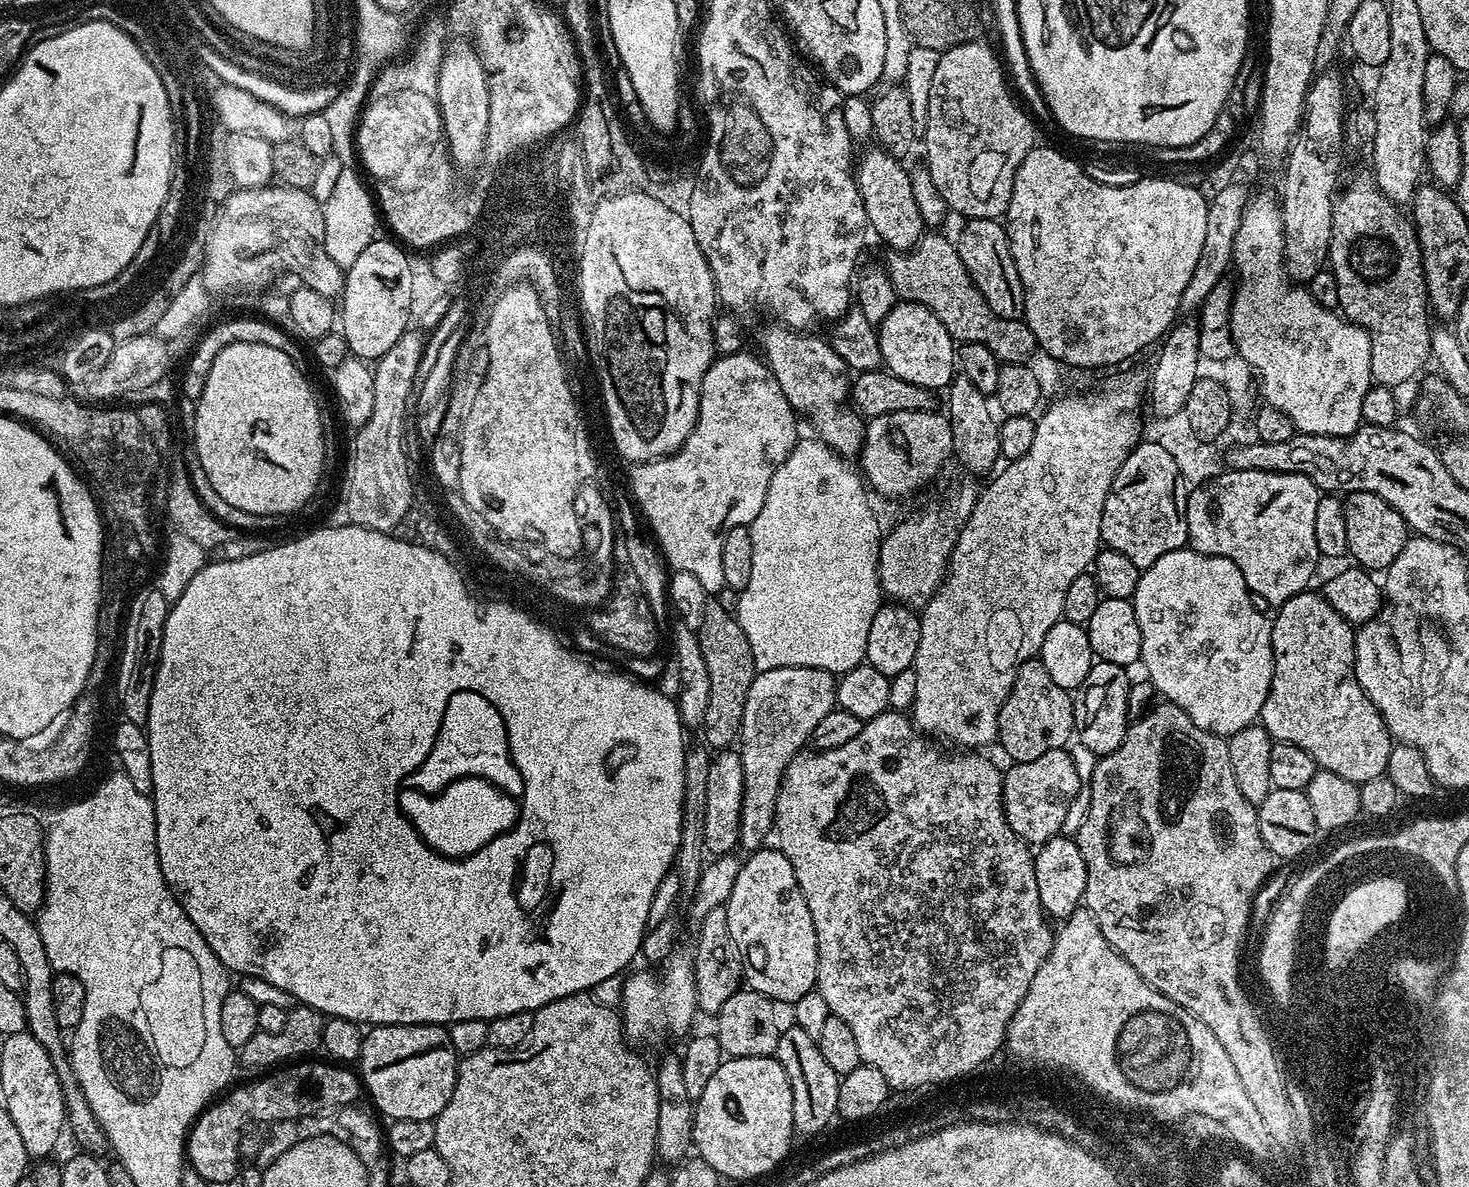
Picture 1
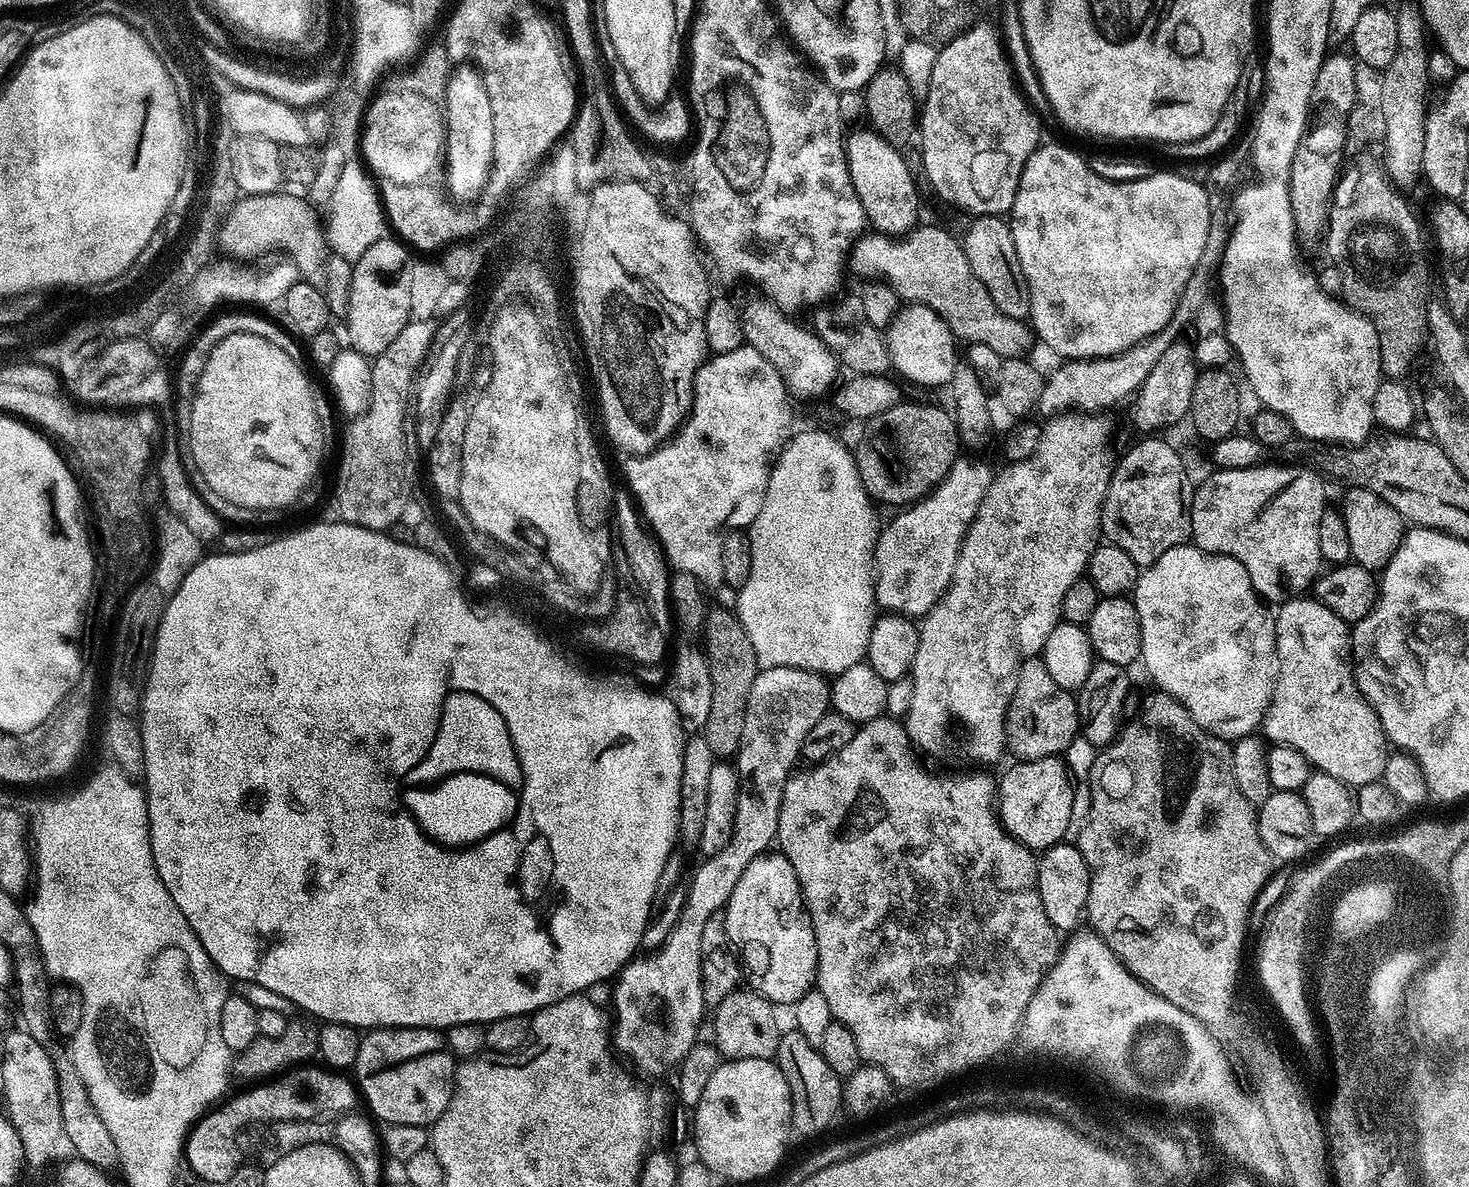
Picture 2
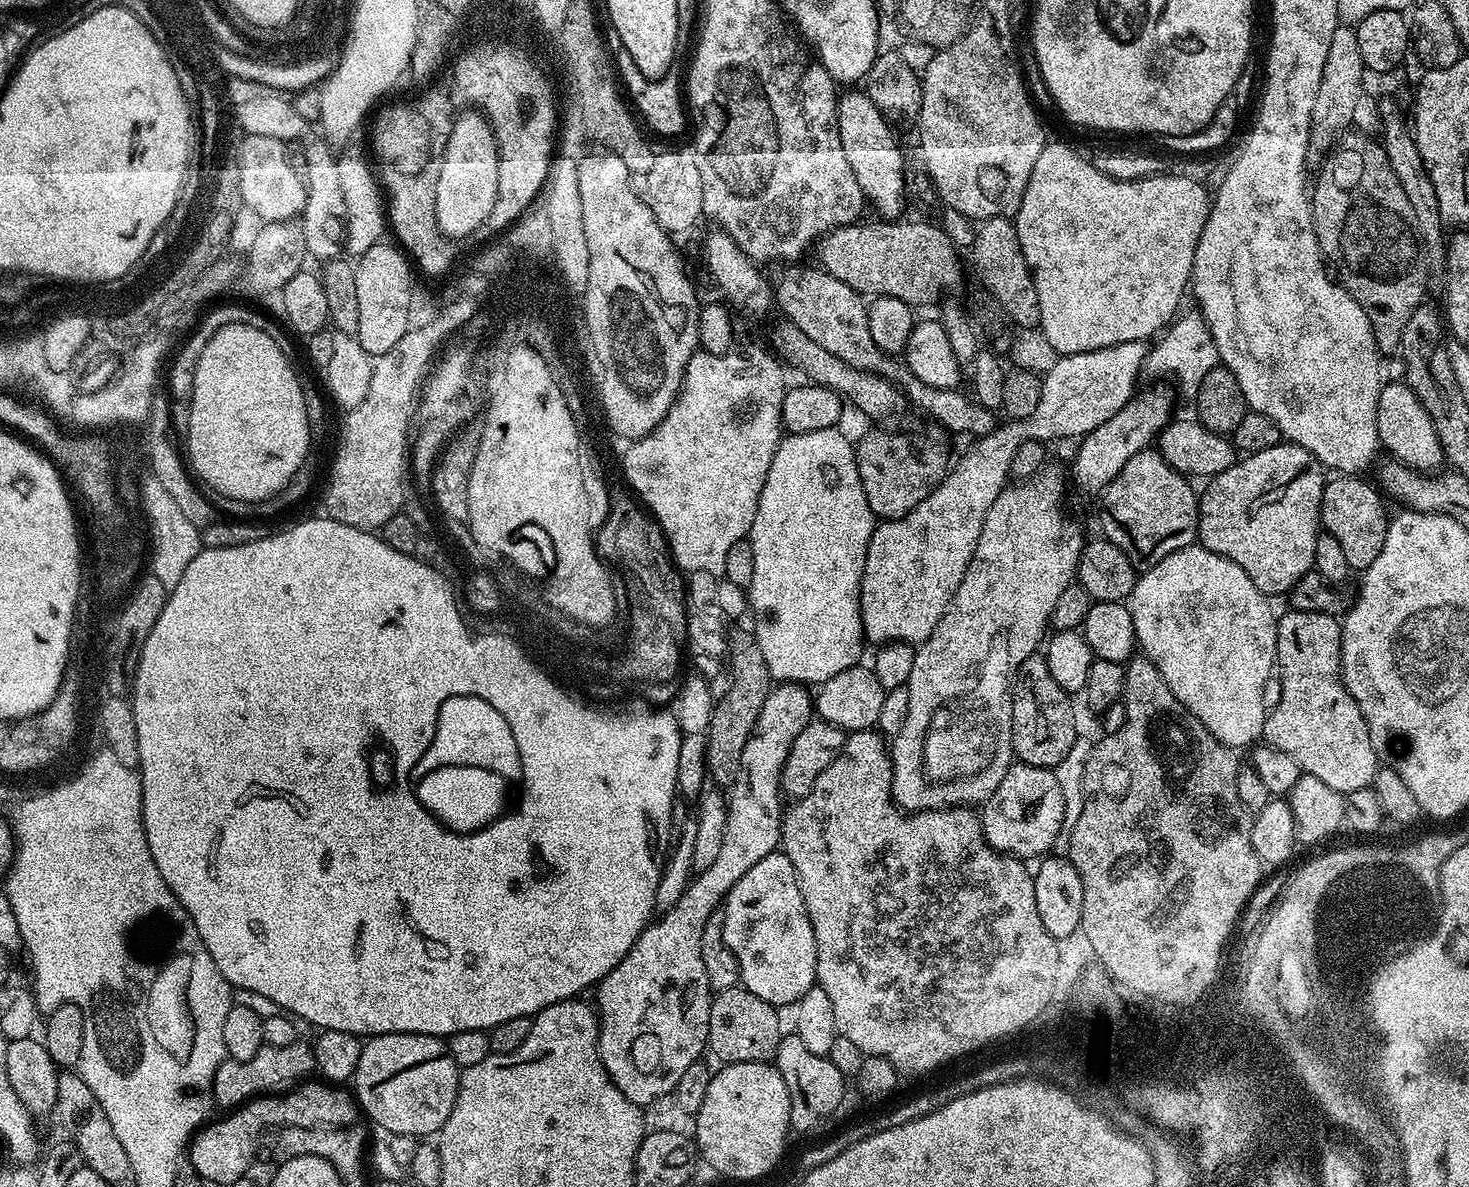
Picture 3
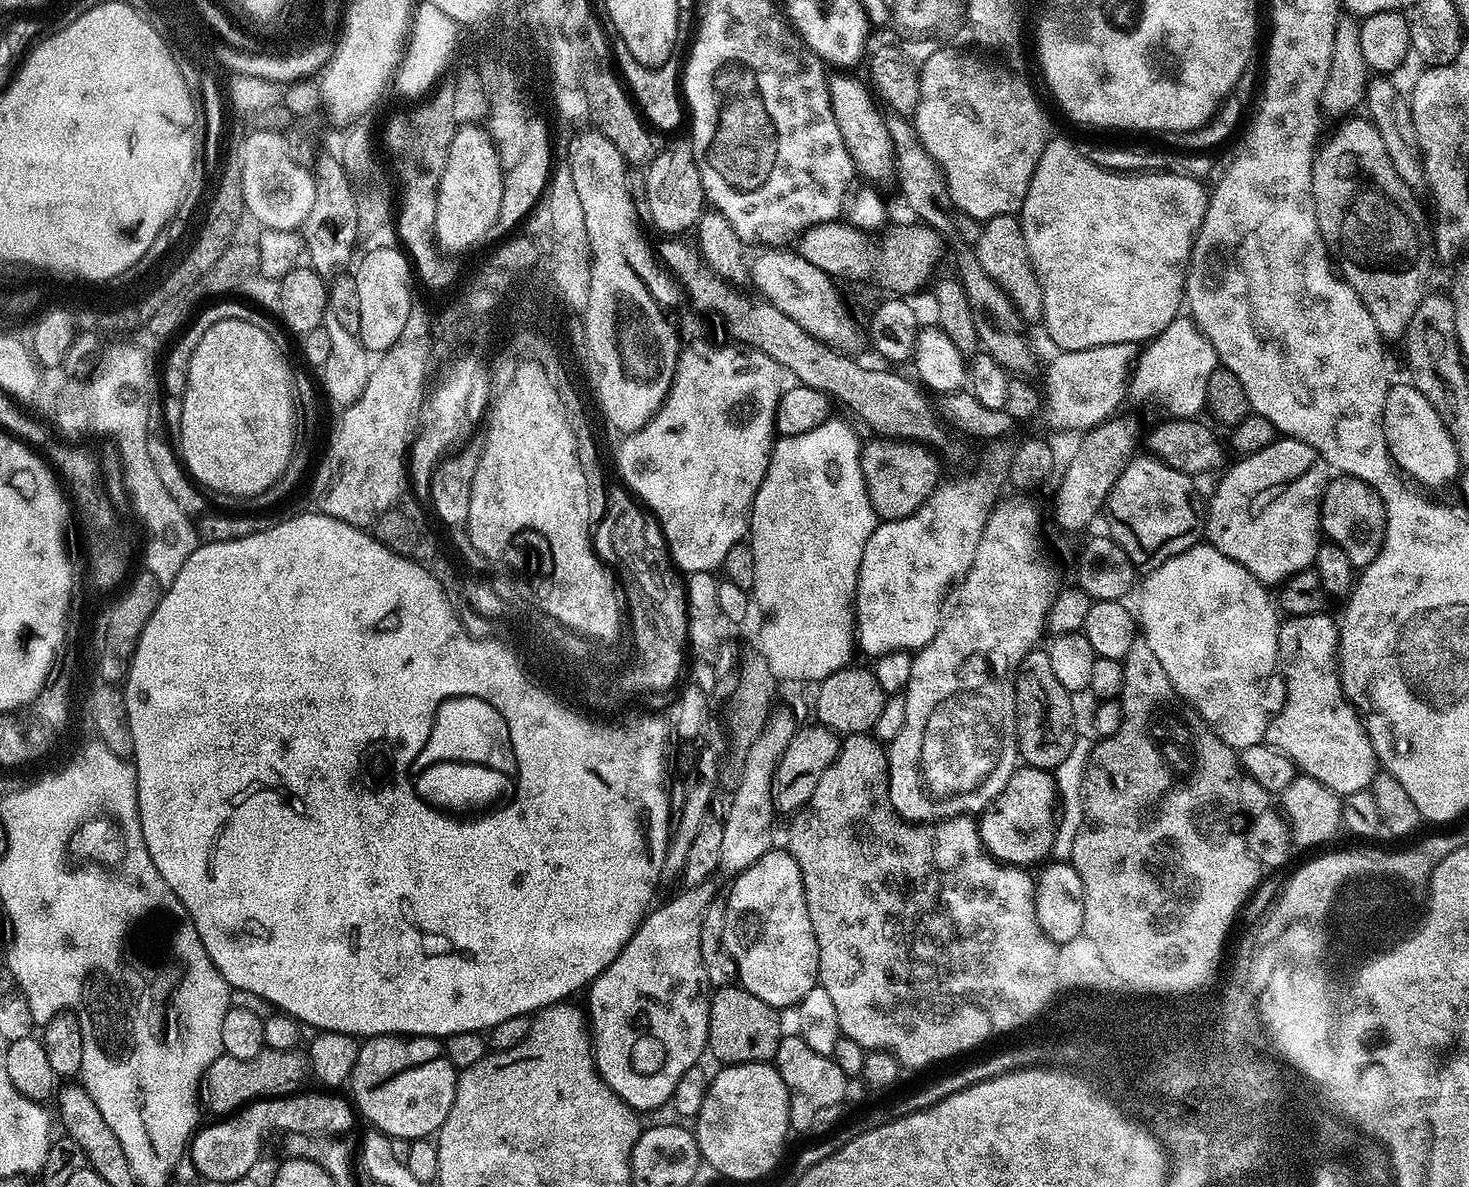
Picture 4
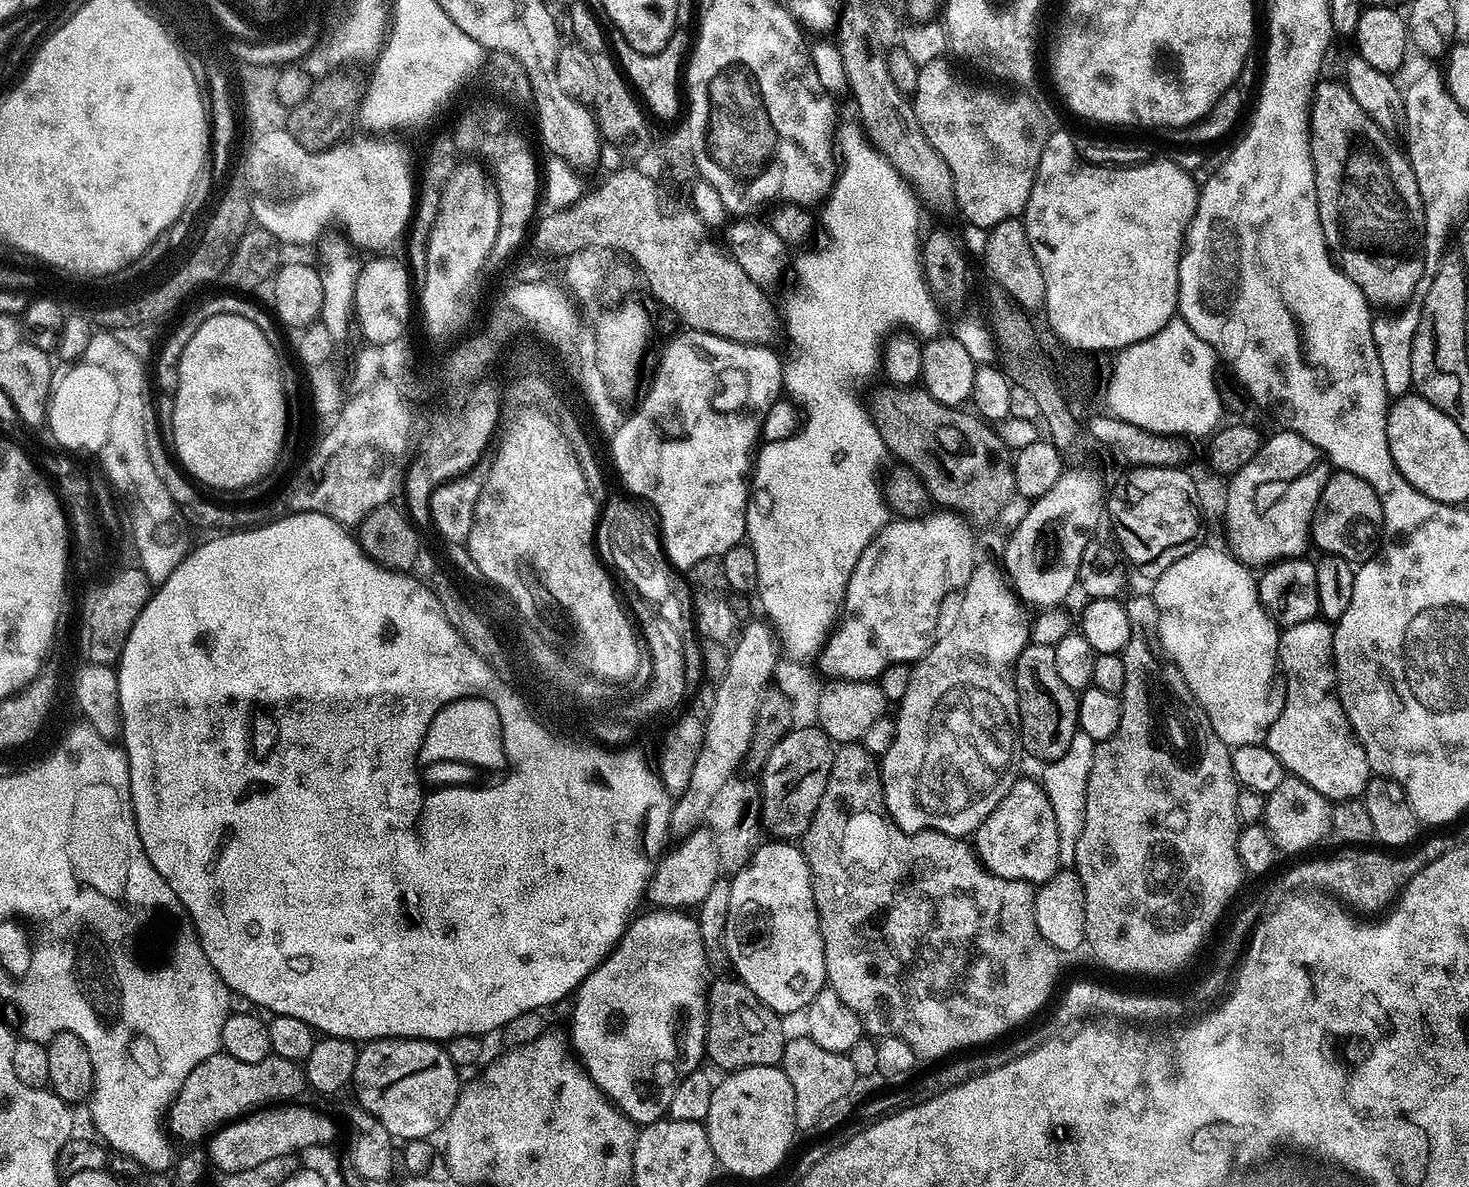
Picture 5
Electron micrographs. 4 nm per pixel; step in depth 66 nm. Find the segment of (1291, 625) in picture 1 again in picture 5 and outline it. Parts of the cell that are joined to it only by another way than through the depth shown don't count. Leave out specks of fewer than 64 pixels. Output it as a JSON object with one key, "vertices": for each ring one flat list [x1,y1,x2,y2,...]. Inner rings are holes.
{"vertices":[[1323,618,1298,622,1298,626,1290,626,1281,631,1278,668,1282,680,1284,676,1284,709,1273,715,1266,741,1274,758,1282,762,1287,775,1302,778,1306,786,1314,786,1314,790,1318,790,1318,794,1330,802,1363,797,1364,788,1370,779,1366,750,1352,733,1336,690,1336,666,1332,663,1333,631,1333,625]]}

